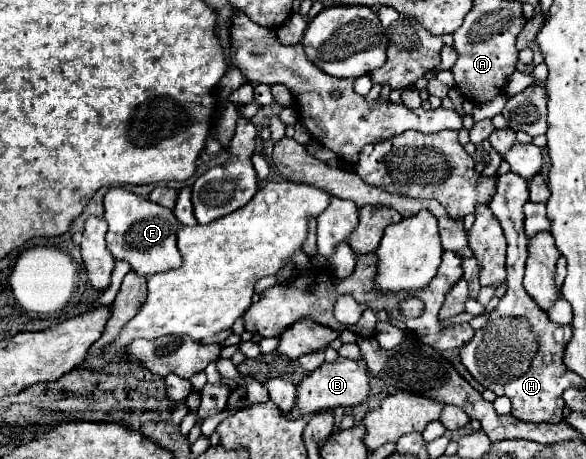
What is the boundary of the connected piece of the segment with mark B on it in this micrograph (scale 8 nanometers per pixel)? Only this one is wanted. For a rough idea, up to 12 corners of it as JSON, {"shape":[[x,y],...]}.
{"shape":[[361,360],[321,364],[297,386],[293,416],[369,398]]}

